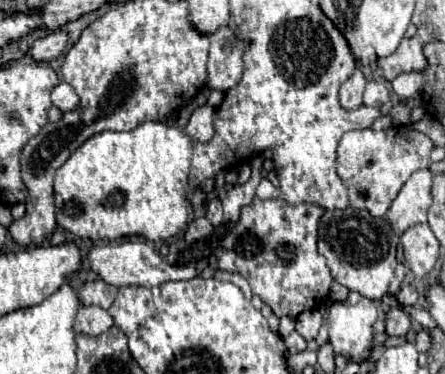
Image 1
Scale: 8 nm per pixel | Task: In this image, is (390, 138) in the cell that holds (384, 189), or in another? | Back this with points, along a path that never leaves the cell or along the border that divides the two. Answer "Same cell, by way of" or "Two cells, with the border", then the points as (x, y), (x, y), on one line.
Same cell, by way of (387, 173), (384, 161)

